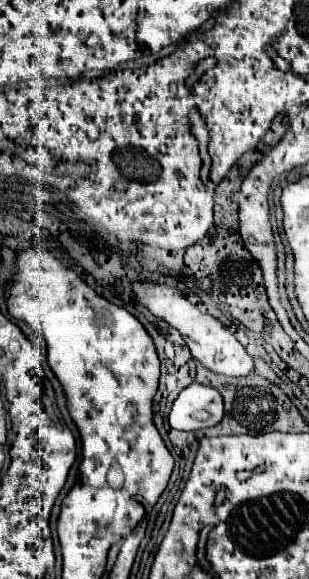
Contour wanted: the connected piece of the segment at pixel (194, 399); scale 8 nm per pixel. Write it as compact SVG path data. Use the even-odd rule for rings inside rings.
M189 384L173 402L169 424L175 430L203 430L219 424L223 418L221 394L205 384Z

